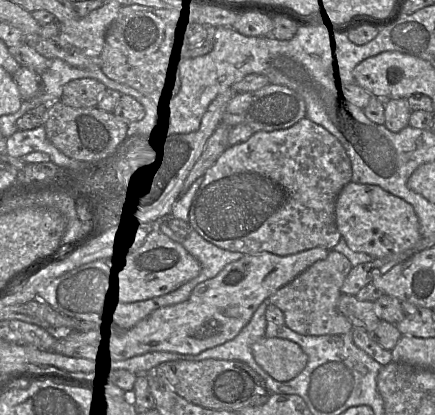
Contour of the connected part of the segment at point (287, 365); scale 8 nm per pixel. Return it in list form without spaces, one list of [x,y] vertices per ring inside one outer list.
[[[264,336],[253,345],[257,362],[276,381],[297,377],[308,363],[308,355],[295,342]]]

